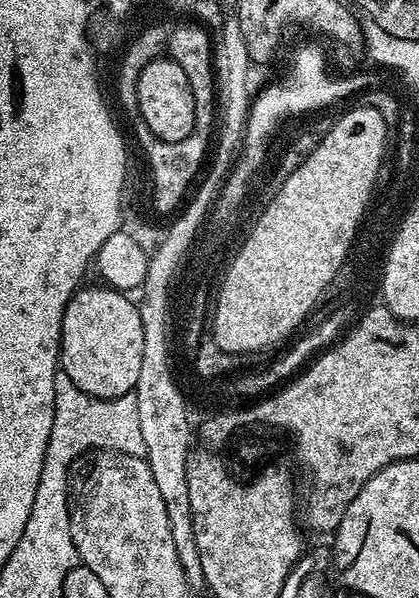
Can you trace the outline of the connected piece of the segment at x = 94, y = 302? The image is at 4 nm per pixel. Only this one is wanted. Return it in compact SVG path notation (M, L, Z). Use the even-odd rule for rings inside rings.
M109 285L99 286L83 286L68 301L66 312L62 314L60 367L84 394L93 399L115 399L133 392L136 381L140 379L140 361L147 358L148 352L144 349L144 325L141 324L139 304L121 290Z

